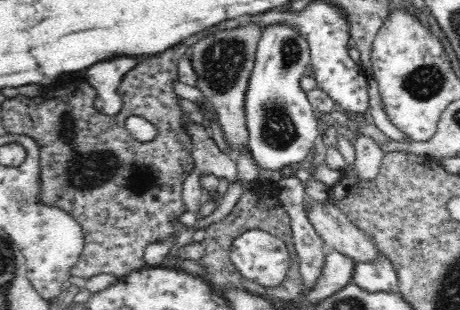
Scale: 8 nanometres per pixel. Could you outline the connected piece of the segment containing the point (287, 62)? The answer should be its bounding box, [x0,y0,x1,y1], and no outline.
[245,22,318,171]

